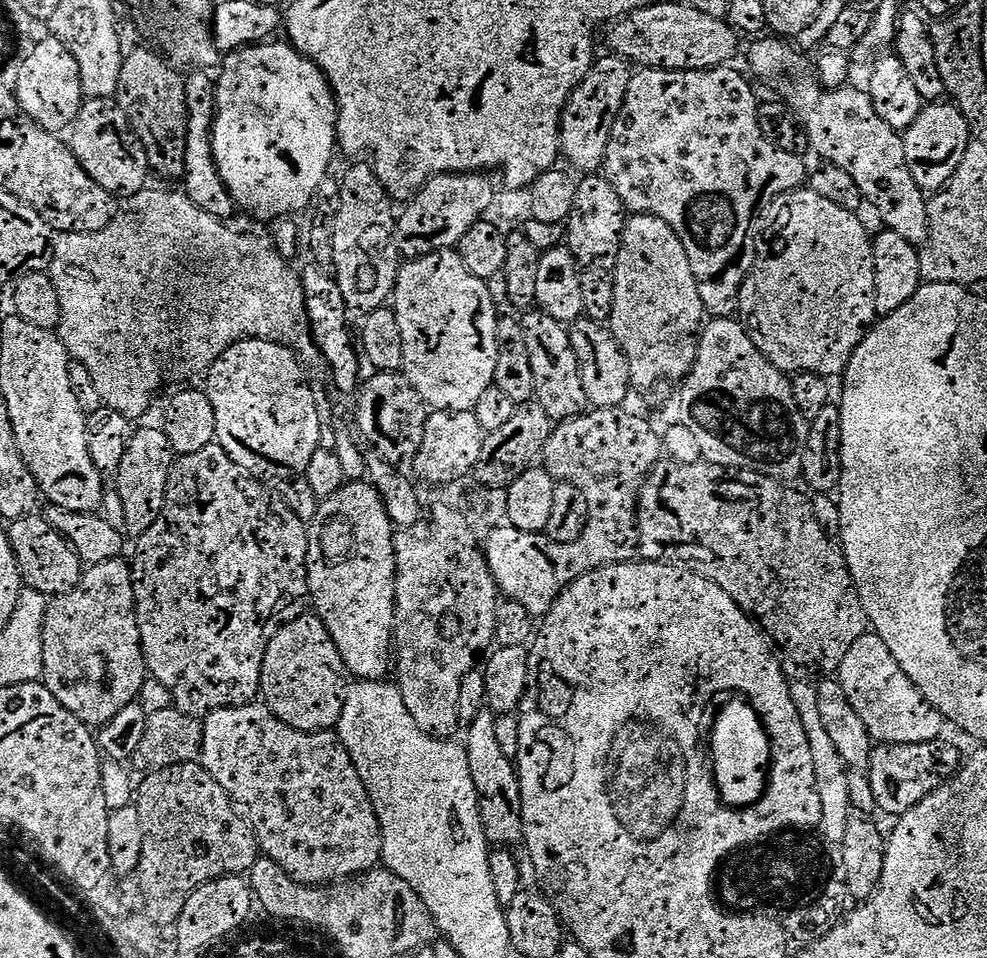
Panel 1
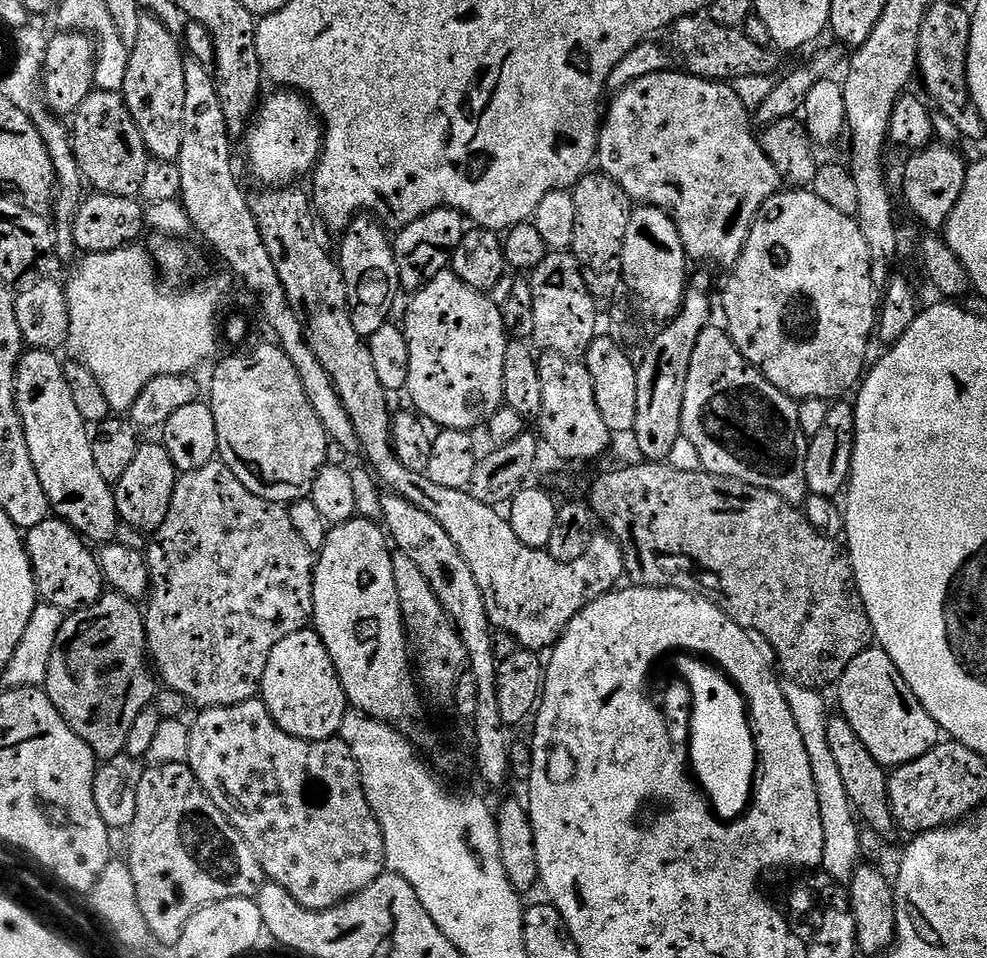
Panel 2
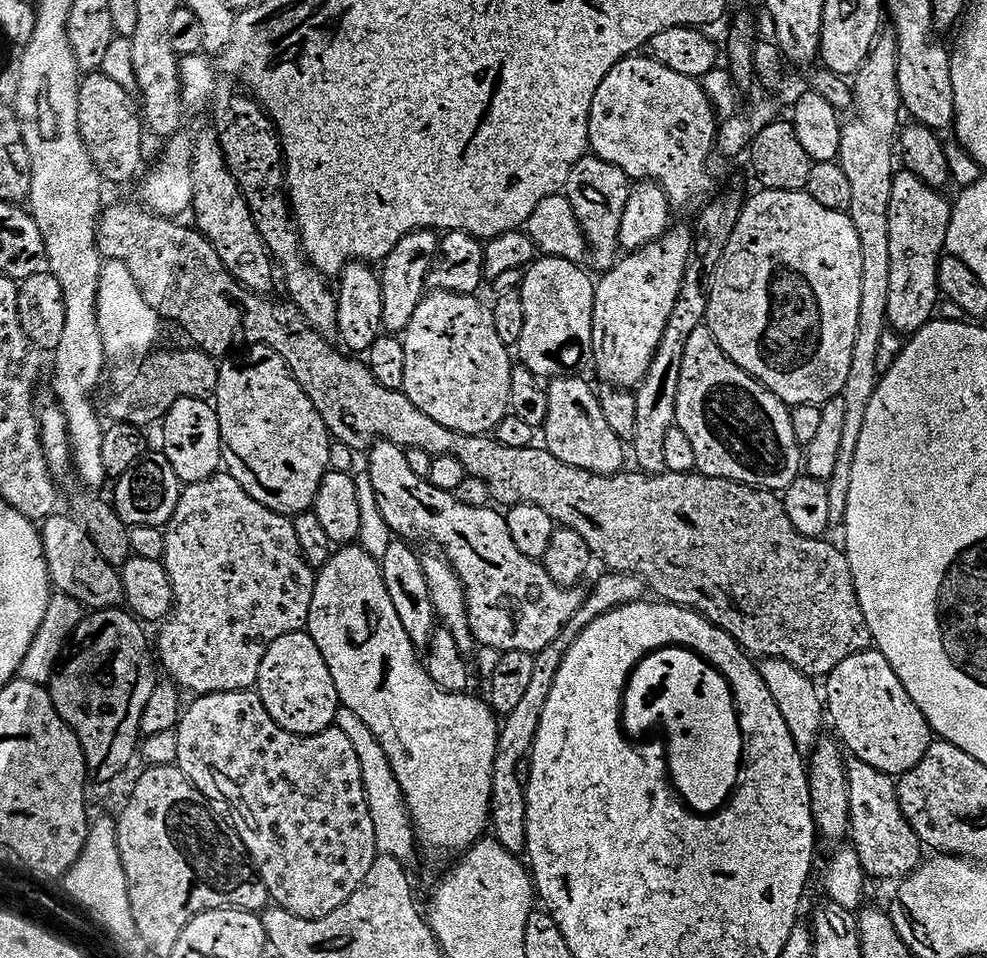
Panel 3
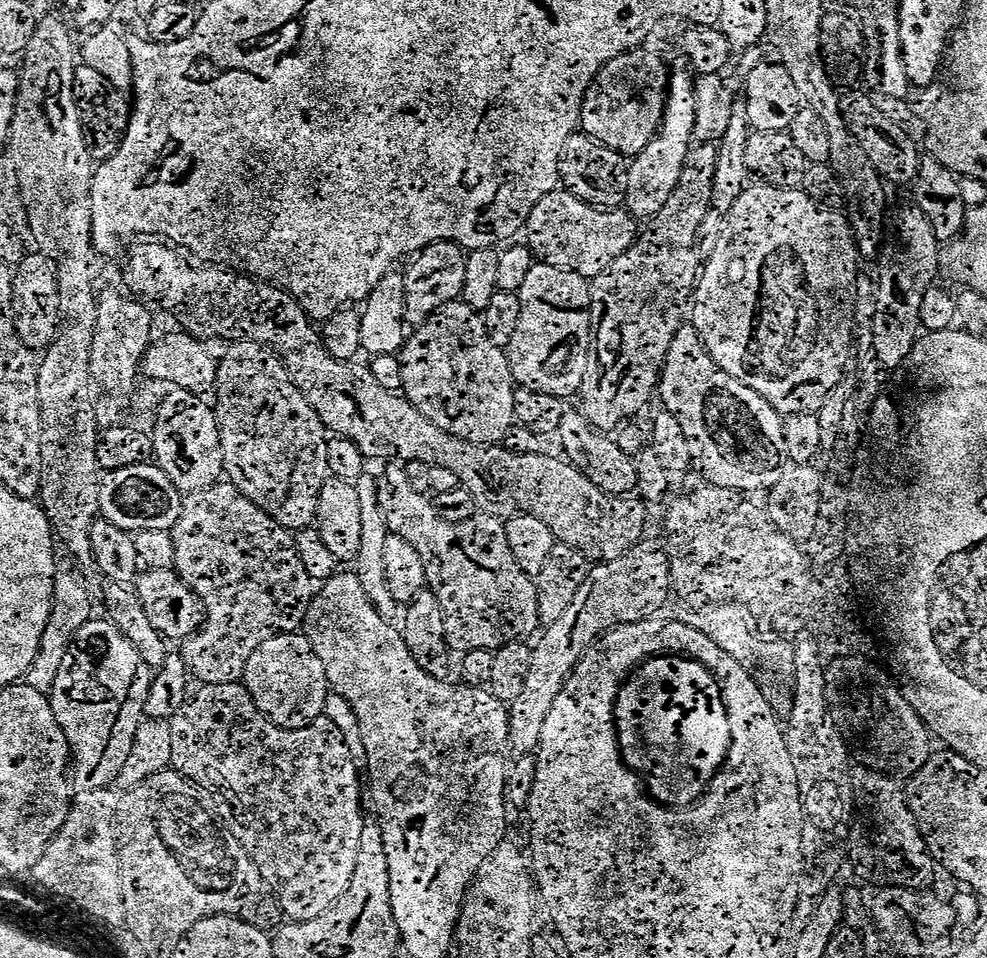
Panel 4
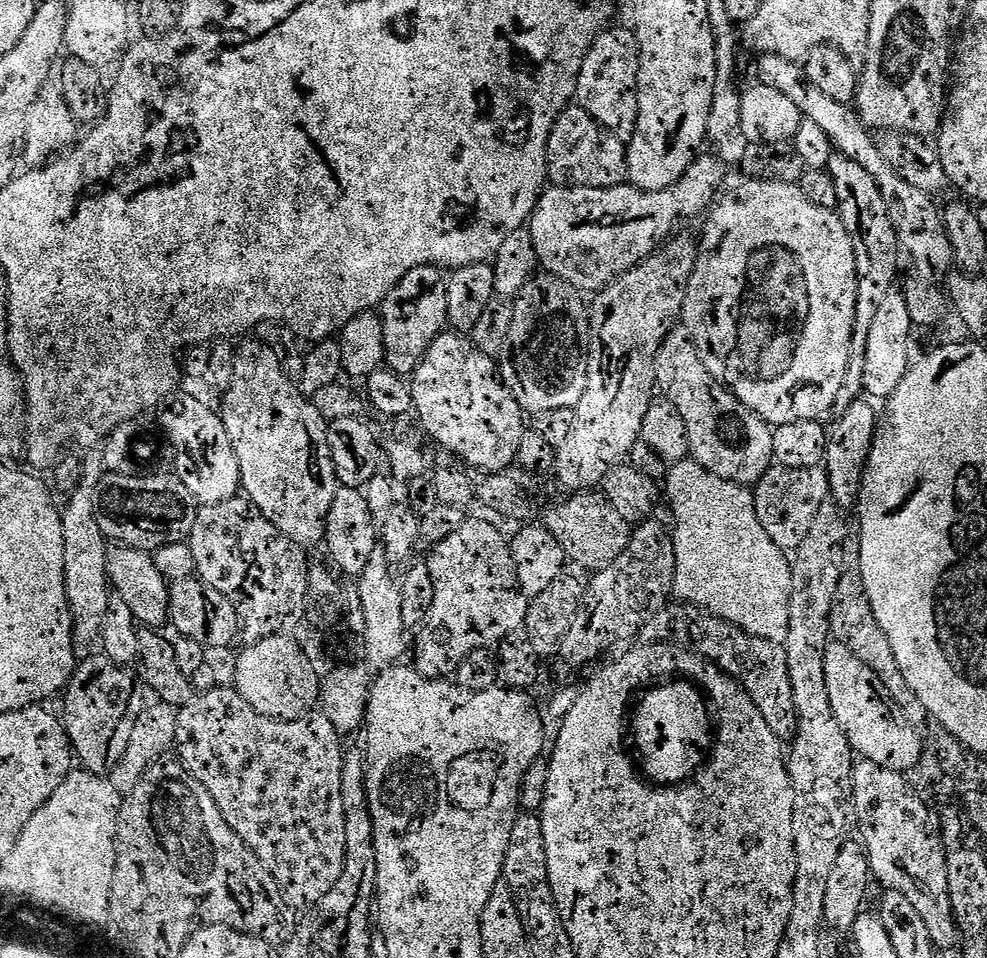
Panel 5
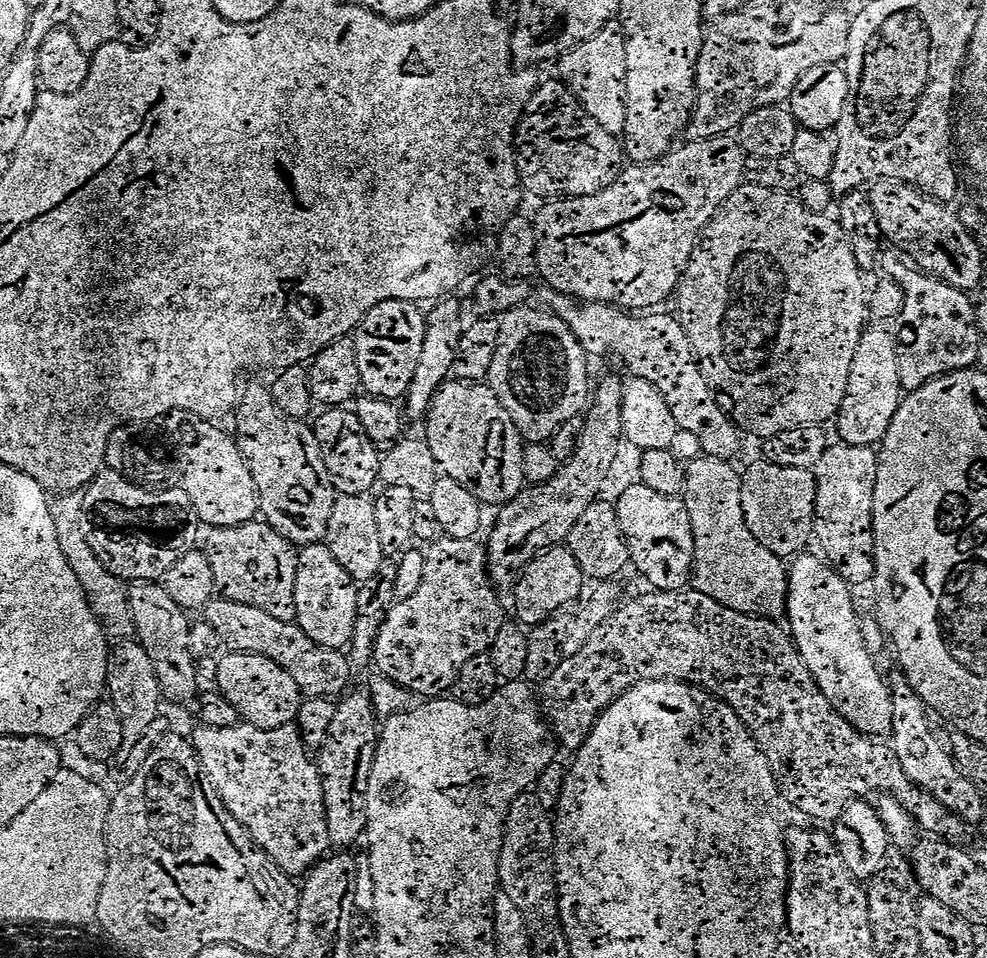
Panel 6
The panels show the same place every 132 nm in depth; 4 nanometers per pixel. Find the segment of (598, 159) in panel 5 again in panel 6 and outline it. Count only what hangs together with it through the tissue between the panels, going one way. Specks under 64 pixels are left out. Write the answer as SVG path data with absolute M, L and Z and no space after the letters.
M556 78L545 84L543 81L530 98L528 110L516 129L516 161L523 191L533 192L536 196L548 196L544 198L593 196L610 187L626 167L623 143L585 110L567 84Z

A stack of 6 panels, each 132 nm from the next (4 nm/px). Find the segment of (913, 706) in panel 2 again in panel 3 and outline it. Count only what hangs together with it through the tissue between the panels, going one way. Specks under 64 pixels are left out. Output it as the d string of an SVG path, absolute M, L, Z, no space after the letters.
M869 650L846 658L826 677L826 684L827 715L836 727L839 743L851 755L893 778L914 770L922 762L934 733L881 652Z

